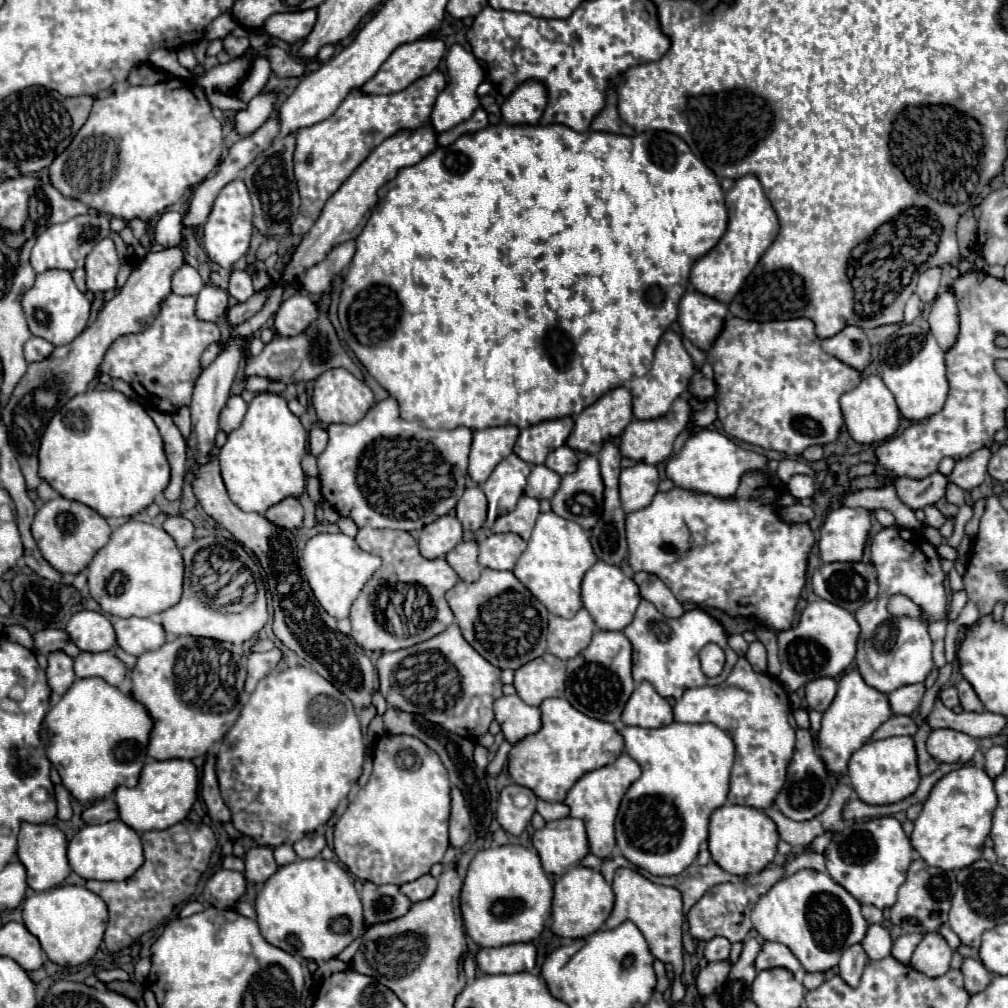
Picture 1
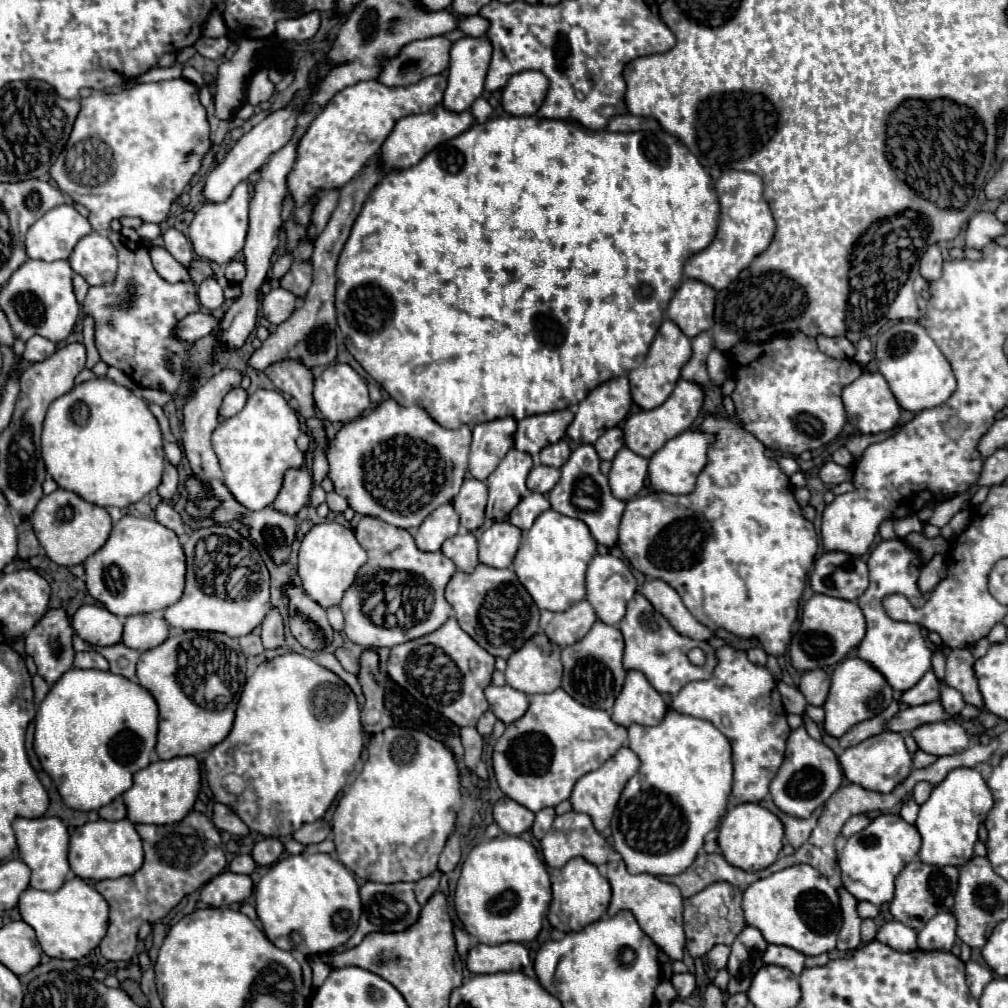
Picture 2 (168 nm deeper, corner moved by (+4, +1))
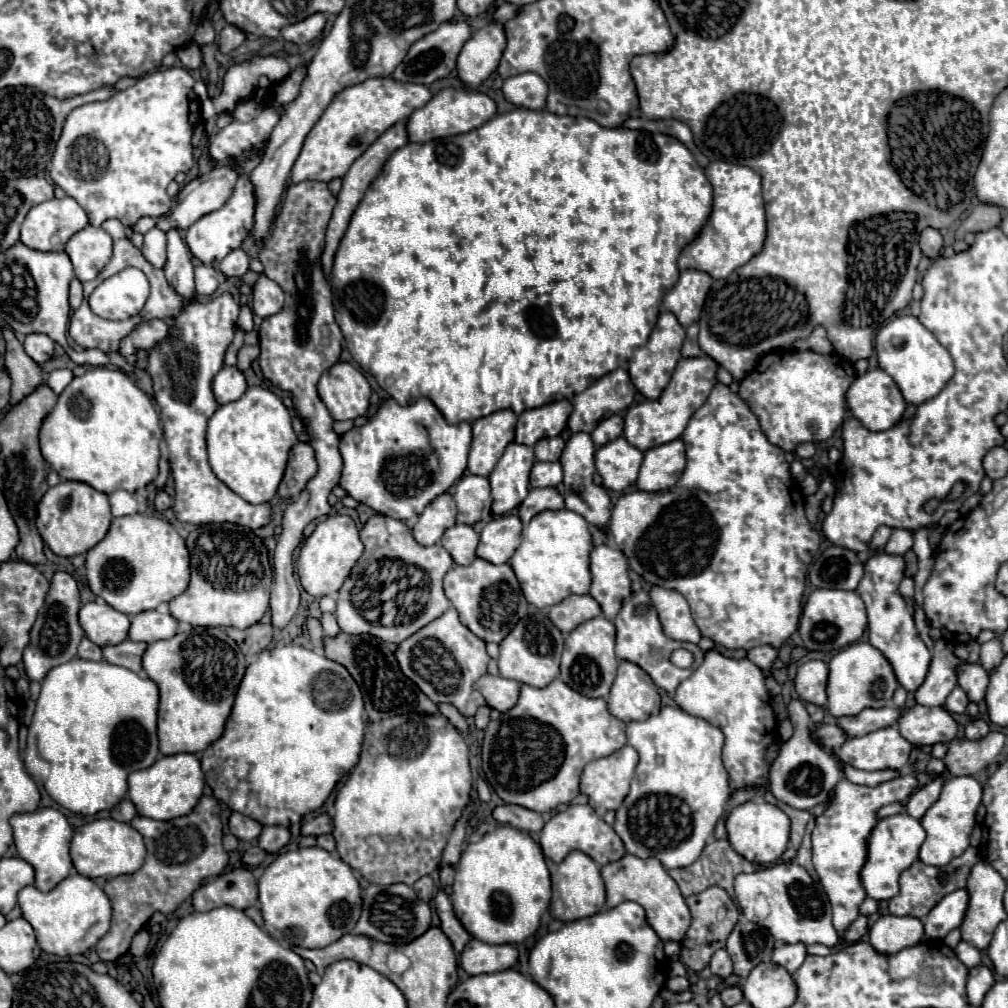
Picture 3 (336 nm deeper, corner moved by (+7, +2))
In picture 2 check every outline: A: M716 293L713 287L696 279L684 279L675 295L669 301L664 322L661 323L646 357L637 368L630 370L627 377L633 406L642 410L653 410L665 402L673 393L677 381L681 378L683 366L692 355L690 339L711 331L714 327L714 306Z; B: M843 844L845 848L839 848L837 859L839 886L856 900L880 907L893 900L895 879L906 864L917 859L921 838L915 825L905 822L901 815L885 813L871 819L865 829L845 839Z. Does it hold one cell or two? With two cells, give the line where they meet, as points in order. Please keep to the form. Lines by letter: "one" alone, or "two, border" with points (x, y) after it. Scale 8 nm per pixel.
A: two, border (665, 318), (670, 319), (689, 339)
B: one

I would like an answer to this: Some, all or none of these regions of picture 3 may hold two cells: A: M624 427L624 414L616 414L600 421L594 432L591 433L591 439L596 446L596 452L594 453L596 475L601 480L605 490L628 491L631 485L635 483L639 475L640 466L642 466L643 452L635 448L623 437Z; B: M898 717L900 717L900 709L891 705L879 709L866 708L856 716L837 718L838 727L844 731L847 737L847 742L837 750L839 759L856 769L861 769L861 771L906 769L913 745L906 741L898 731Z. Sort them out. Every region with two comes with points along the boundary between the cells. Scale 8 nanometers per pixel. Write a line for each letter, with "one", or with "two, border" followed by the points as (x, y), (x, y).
A: two, border (622, 436), (618, 436), (596, 448)
B: two, border (896, 724), (877, 728), (861, 736), (847, 738)

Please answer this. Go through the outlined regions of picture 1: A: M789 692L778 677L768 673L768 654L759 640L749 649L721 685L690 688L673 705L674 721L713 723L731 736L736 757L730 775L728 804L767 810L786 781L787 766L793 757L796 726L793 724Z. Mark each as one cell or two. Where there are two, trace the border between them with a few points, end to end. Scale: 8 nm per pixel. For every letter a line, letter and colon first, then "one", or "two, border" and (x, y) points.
A: two, border (745, 656), (756, 672), (767, 672)

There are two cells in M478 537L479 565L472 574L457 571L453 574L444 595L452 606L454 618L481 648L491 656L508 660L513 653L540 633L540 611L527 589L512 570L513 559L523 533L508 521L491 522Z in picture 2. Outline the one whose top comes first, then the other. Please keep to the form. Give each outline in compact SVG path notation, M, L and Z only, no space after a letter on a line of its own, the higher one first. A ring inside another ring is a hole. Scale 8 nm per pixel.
M508 521L491 522L478 537L478 560L493 568L510 568L522 541L523 533Z
M479 564L472 574L457 571L447 583L444 595L460 628L495 659L508 660L541 632L539 608L512 567L499 569Z

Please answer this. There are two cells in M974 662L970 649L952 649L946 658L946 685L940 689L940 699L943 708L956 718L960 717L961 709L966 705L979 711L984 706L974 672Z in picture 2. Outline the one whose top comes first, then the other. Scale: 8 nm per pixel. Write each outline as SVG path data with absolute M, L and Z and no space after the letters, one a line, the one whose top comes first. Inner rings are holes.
M952 649L946 658L945 682L961 694L966 705L981 711L984 701L977 685L974 662L970 649Z
M944 685L941 687L940 699L943 708L956 718L960 717L961 709L966 706L964 698L962 698L961 694L959 694L955 688L951 688L951 686Z

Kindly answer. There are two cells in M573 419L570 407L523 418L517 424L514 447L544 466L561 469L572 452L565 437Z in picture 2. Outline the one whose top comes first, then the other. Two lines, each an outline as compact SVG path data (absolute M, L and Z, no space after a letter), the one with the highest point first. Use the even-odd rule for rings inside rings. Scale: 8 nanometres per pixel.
M573 408L536 414L518 421L514 434L514 447L539 460L543 448L566 437L566 430L574 419Z
M564 438L556 442L556 444L551 444L543 448L540 452L538 462L544 466L561 469L565 462L567 462L567 459L569 459L571 452L571 448Z

